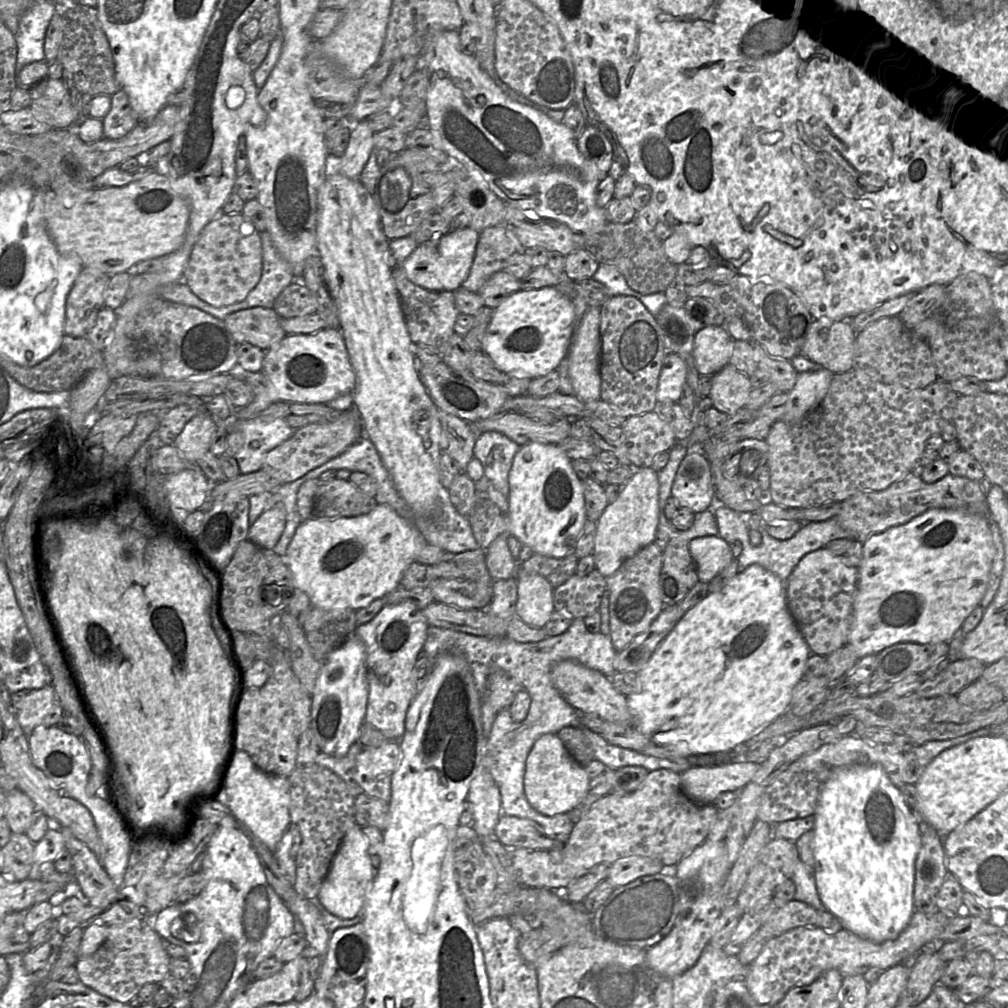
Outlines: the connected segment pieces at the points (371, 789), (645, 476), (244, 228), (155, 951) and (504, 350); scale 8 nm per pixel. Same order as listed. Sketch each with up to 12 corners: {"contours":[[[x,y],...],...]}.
{"contours":[[[398,741],[362,749],[354,778],[363,793],[389,804]],[[635,469],[597,521],[594,559],[608,578],[653,543],[659,480]],[[220,213],[184,281],[203,301],[244,300],[263,270],[259,231]],[[148,921],[108,925],[75,963],[79,981],[129,1003],[170,974]],[[556,287],[494,309],[483,351],[500,371],[557,370],[575,308]]]}

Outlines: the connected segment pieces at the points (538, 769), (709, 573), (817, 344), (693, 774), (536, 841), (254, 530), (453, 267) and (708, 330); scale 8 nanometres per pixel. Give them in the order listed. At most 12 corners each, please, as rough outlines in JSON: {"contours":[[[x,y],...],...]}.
{"contours":[[[556,734],[536,740],[524,794],[546,816],[568,813],[589,783]],[[720,536],[689,542],[699,581],[709,583],[734,559]],[[815,319],[801,355],[833,374],[854,367],[847,319]],[[761,763],[694,766],[680,775],[687,798],[712,804],[738,792]],[[501,815],[494,837],[506,848],[550,850],[563,843],[529,819]],[[278,502],[250,525],[248,539],[272,549],[286,524],[286,509]],[[481,231],[418,244],[399,266],[429,291],[460,288]],[[725,326],[695,333],[693,358],[700,376],[730,363],[734,340]]]}

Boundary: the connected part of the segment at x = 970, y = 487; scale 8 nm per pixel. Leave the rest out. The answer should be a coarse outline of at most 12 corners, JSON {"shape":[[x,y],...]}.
{"shape":[[910,472],[844,500],[835,519],[863,542],[931,509],[989,517],[980,482]]}

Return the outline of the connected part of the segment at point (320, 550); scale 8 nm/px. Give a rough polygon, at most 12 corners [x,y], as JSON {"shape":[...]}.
{"shape":[[387,504],[312,516],[286,552],[294,589],[360,610],[427,544]]}

